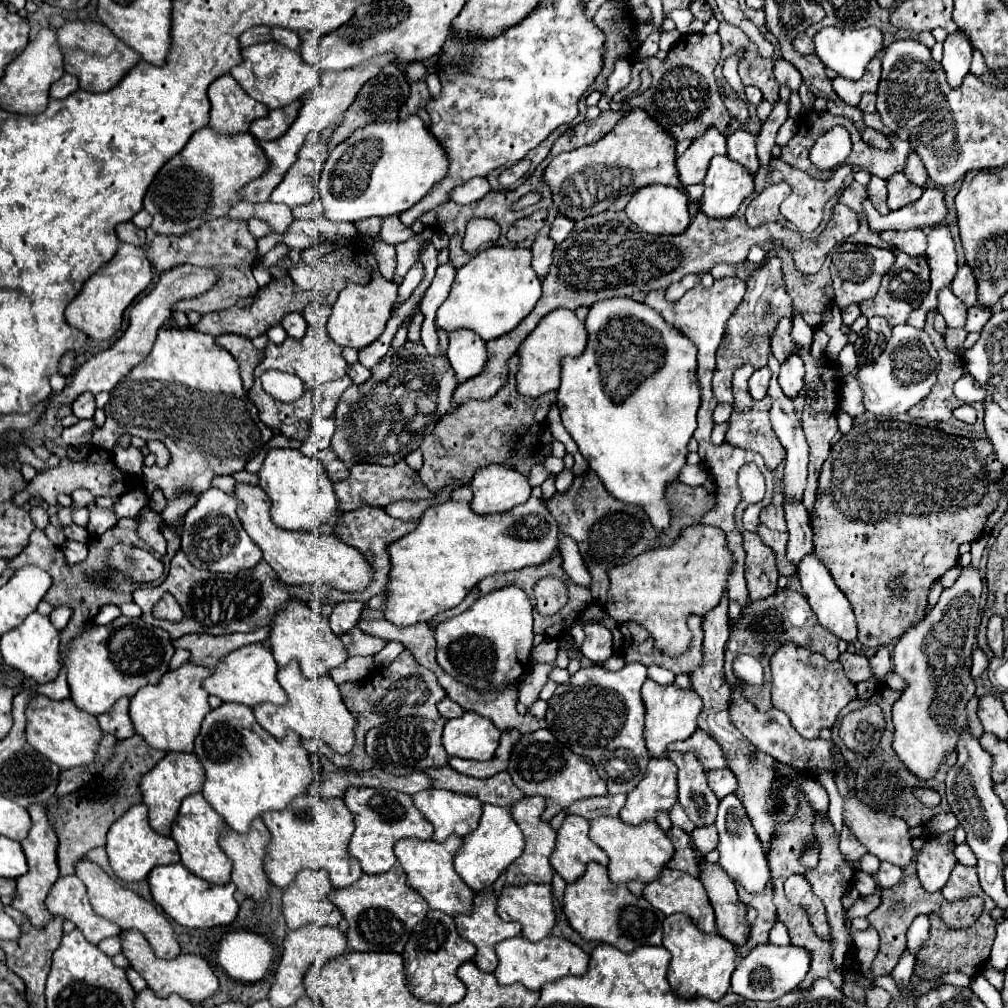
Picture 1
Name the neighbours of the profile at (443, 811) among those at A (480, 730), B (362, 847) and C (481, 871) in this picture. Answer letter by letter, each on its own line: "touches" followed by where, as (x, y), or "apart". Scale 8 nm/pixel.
A: apart
B: touches (424, 816)
C: touches (478, 823)

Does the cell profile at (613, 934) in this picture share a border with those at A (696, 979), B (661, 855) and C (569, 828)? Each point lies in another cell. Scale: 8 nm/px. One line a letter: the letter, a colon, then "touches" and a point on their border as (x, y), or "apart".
A: touches (662, 930)
B: touches (612, 881)
C: touches (585, 869)

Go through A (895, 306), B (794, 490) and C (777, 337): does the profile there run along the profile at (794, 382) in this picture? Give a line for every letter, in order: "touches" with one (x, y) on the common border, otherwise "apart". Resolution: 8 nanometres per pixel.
A: apart
B: touches (780, 385)
C: touches (787, 357)

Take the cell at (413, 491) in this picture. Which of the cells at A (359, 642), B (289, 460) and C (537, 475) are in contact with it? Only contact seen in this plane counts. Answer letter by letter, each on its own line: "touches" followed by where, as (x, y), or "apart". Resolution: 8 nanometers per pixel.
A: apart
B: touches (337, 498)
C: apart

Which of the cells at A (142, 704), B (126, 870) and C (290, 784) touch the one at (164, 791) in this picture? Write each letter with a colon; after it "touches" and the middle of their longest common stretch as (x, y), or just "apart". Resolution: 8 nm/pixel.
A: touches (179, 752)
B: touches (150, 824)
C: touches (203, 768)

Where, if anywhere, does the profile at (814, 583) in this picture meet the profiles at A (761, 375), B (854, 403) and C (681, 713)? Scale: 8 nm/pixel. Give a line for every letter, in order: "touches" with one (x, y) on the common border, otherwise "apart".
A: apart
B: apart
C: apart

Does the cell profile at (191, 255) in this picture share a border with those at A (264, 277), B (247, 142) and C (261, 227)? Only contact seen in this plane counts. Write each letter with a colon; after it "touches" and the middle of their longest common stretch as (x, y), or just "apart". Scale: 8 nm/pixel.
A: touches (253, 275)
B: touches (191, 229)
C: touches (249, 232)

